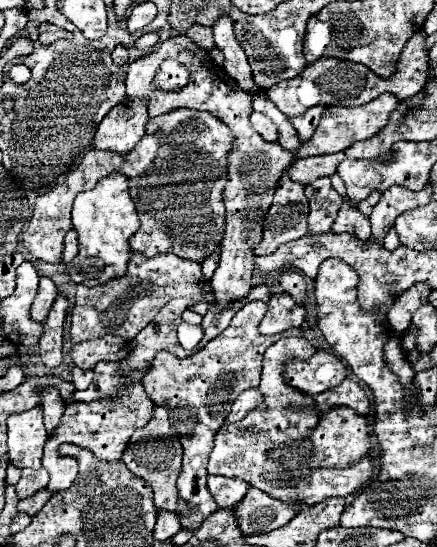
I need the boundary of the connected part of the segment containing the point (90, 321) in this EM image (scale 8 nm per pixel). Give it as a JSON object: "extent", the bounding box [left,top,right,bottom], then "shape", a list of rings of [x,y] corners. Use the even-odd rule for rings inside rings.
{"extent":[72,252,212,342],"shape":[[[132,252],[128,272],[120,280],[110,280],[100,288],[78,286],[76,290],[76,306],[72,310],[72,342],[86,342],[100,336],[122,336],[132,342],[140,330],[160,312],[160,308],[172,298],[188,296],[200,298],[204,292],[212,292],[210,284],[196,288],[196,280],[200,280],[200,264],[190,260],[180,260],[174,254],[158,254],[154,258],[144,260],[138,252]]]}

